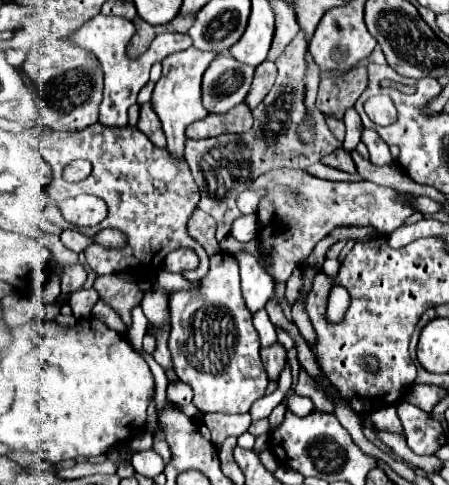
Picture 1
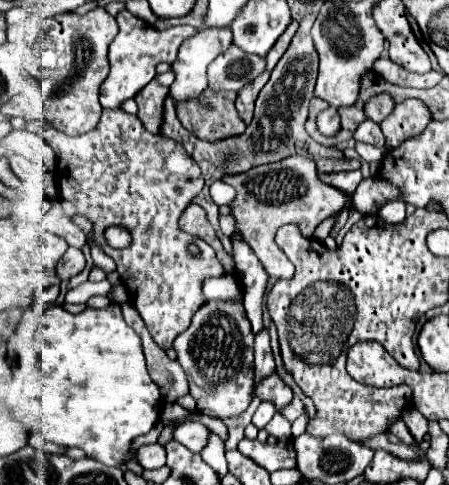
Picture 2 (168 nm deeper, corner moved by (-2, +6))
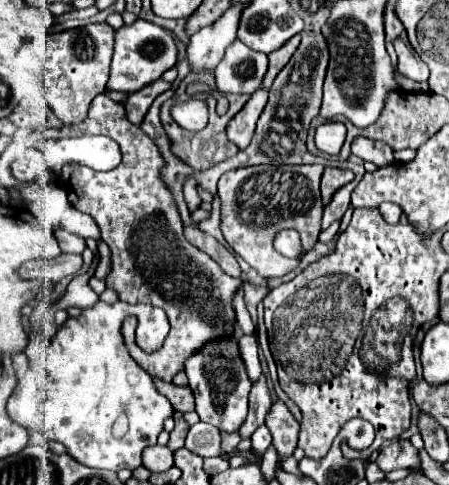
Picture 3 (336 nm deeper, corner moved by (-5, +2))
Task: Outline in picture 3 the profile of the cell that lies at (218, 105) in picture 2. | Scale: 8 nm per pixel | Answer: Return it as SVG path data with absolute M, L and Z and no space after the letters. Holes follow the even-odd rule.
M191 72L189 76L185 76L185 78L183 78L183 82L179 84L179 88L177 88L175 96L173 96L171 100L163 102L159 116L161 116L161 124L163 124L163 128L165 128L165 134L169 136L169 142L171 142L171 152L173 152L177 158L181 158L185 164L189 164L193 170L203 172L203 170L213 168L215 164L219 164L219 162L223 162L223 160L227 160L227 158L231 158L231 156L235 156L235 154L239 152L239 150L237 150L237 146L235 146L235 144L231 144L231 142L227 140L225 128L227 128L227 122L229 122L229 120L231 120L231 118L233 118L233 116L235 116L235 114L237 114L237 112L245 106L245 102L249 100L249 96L247 96L247 94L227 94L227 98L229 98L229 112L227 112L227 114L223 114L223 116L211 114L209 124L207 124L203 130L199 130L199 132L189 132L189 130L183 130L181 126L173 124L173 118L169 116L169 108L171 108L173 104L177 104L177 102L187 100L185 86L187 86L189 82L195 82L195 80L205 82L205 84L209 84L211 88L215 86L215 80L213 80L213 74L211 74L211 72Z

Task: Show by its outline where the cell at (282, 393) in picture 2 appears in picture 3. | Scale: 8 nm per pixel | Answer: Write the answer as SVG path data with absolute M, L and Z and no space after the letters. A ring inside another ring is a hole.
M277 400L271 406L271 412L269 412L265 424L267 424L267 428L273 434L273 448L277 450L277 456L279 458L291 456L293 450L297 448L299 424L291 416L291 412L287 408L283 408L283 402L281 400Z

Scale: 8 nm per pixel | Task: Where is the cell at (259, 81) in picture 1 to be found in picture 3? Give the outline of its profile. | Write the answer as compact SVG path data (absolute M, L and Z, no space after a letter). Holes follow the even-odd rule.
M259 88L257 92L251 94L249 102L245 104L245 108L235 114L231 118L231 122L227 124L227 138L239 148L247 148L251 138L253 138L253 132L255 132L255 124L259 120L259 114L263 112L267 104L267 90L265 88Z

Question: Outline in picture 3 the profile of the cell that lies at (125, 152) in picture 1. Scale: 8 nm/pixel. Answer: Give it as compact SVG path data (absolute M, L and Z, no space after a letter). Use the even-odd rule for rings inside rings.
M99 94L89 106L89 114L81 124L63 126L59 136L85 136L103 134L117 140L123 160L115 170L95 172L81 164L69 164L63 190L73 206L97 222L101 238L111 250L111 272L105 278L107 288L115 290L121 302L127 304L153 304L167 312L171 332L165 344L157 352L143 352L135 344L137 320L125 320L121 334L129 356L153 378L171 382L177 372L183 370L185 360L197 354L205 344L235 334L235 310L233 296L241 288L241 278L227 276L219 264L193 244L185 240L183 222L179 218L173 196L163 186L159 168L163 158L157 144L145 136L125 116L125 108L105 94ZM171 278L169 290L163 290L163 282Z

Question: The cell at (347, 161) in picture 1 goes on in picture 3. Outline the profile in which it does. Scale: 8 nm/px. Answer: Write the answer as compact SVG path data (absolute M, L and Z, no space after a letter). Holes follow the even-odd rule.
M325 168L323 178L321 178L321 196L323 196L323 206L327 206L333 198L333 194L349 184L353 180L351 170L339 170L339 168Z

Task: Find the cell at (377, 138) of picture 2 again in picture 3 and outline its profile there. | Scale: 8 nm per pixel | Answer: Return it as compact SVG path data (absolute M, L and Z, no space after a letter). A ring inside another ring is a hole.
M361 136L353 140L351 152L355 156L359 156L361 160L365 160L365 162L373 162L379 168L381 166L389 166L389 164L395 162L393 150L387 144L381 144L381 142L369 140L369 138L361 138Z

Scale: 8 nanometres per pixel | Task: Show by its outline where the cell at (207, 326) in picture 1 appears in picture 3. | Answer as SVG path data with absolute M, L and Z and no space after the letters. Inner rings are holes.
M229 338L207 344L201 352L185 362L185 374L195 394L195 412L199 414L199 418L217 426L221 432L237 432L247 418L247 394L251 390L245 364L237 350L237 340Z

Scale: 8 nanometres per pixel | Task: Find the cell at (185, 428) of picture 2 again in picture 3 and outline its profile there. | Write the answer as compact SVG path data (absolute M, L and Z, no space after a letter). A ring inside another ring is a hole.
M197 422L195 426L189 428L185 448L207 458L207 456L219 456L221 454L221 436L219 430L213 428L211 424Z

